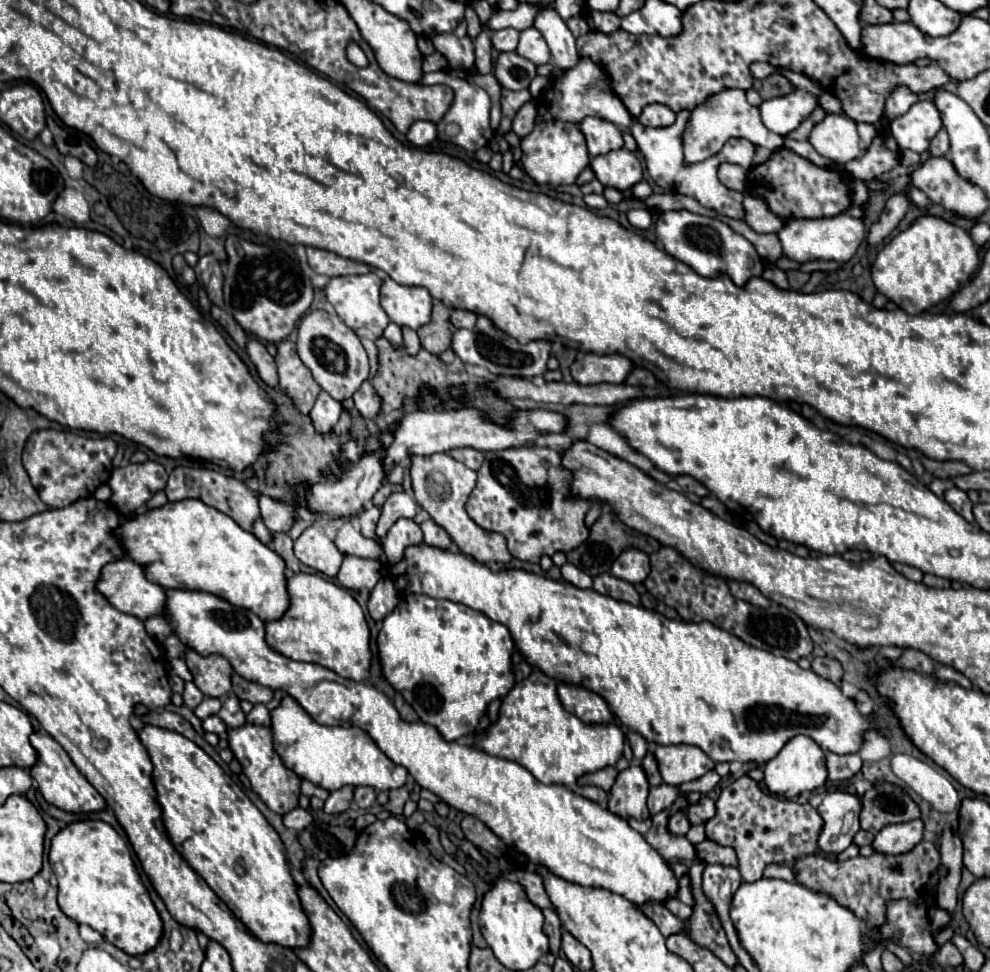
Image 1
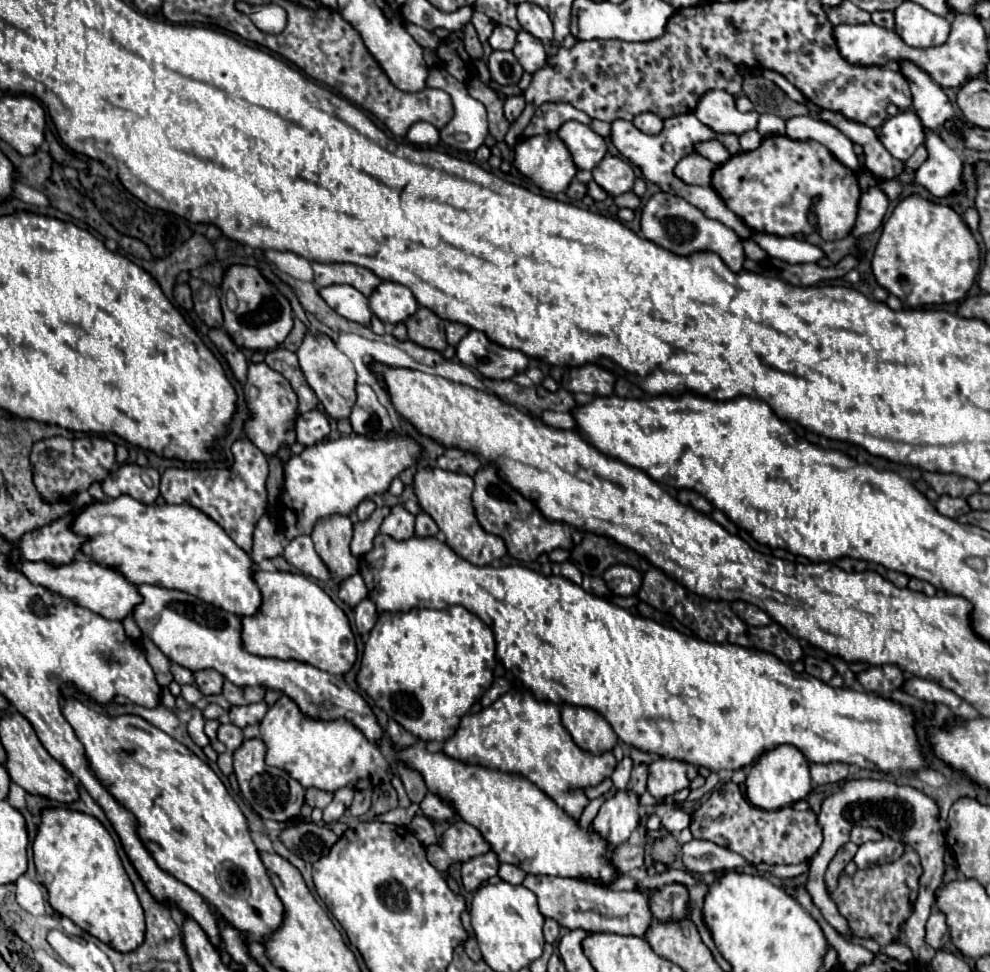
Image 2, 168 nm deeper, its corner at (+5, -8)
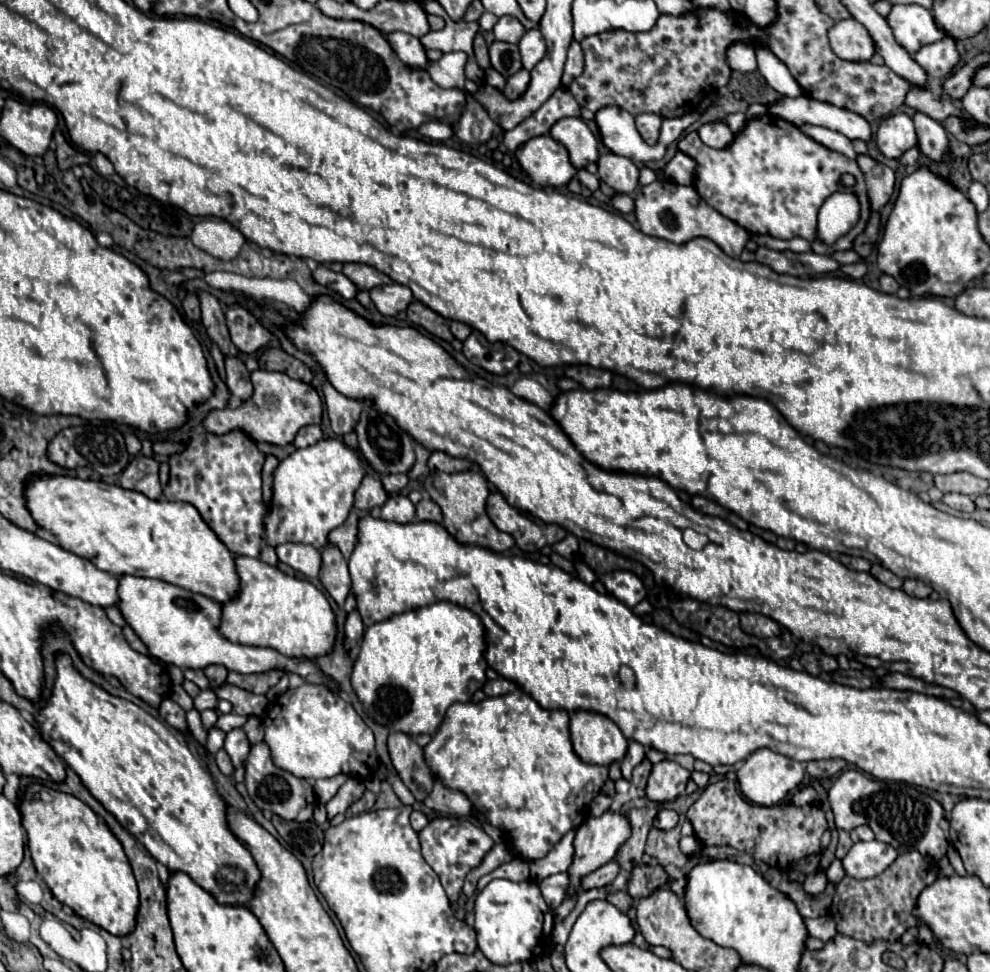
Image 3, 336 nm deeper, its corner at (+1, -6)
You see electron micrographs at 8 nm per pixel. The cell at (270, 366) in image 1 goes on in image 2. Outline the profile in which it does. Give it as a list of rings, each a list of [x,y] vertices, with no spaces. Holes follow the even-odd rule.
[[[252,363],[248,365],[248,379],[244,383],[246,401],[252,411],[252,419],[246,423],[244,431],[248,439],[264,453],[274,455],[282,445],[294,443],[294,413],[296,413],[296,393],[292,391],[290,383],[270,369],[266,363]]]

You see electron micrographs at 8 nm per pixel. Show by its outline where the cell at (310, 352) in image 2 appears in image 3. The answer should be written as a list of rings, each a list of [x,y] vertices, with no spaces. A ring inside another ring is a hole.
[[[324,381],[322,389],[324,389],[324,401],[326,401],[328,417],[332,423],[332,431],[336,435],[348,435],[350,431],[354,431],[356,421],[360,419],[362,403],[344,397],[328,381]]]

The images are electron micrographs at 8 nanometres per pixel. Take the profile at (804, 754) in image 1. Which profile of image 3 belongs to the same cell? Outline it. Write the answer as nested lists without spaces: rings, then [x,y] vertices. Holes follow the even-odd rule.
[[[758,749],[742,763],[742,767],[736,771],[736,775],[738,775],[738,785],[740,785],[742,795],[756,805],[768,807],[768,805],[776,805],[778,801],[782,801],[786,797],[788,791],[796,789],[802,783],[802,777],[806,775],[806,771],[804,771],[804,765],[794,759],[788,759],[770,749]]]

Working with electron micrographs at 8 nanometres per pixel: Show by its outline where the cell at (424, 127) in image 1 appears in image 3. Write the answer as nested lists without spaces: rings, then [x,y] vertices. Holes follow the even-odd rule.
[[[428,121],[418,127],[418,133],[432,141],[446,141],[448,137],[452,137],[452,125],[440,121]]]

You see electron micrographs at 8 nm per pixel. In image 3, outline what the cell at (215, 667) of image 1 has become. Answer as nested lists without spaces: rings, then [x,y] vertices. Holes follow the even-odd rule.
[[[208,665],[204,669],[208,681],[212,687],[220,687],[224,681],[226,681],[226,675],[228,675],[228,669],[224,669],[222,665]]]

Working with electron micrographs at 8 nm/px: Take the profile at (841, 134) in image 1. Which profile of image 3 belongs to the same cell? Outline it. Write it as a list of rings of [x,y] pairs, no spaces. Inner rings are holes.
[[[802,125],[800,127],[808,137],[812,137],[814,141],[822,143],[824,147],[832,149],[832,151],[838,151],[850,159],[856,159],[856,151],[852,147],[852,141],[848,137],[844,137],[842,133],[838,131],[832,131],[832,129],[826,129],[826,127],[816,127],[816,125]]]

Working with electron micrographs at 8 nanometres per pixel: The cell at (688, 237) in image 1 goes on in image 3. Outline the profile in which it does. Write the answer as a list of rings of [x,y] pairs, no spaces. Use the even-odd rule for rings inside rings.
[[[656,179],[654,183],[642,185],[638,189],[638,193],[634,195],[634,207],[636,207],[634,213],[642,233],[672,243],[686,243],[694,237],[708,237],[730,257],[740,257],[750,237],[746,229],[742,229],[734,221],[728,221],[728,217],[712,209],[692,185],[676,185],[668,179]]]

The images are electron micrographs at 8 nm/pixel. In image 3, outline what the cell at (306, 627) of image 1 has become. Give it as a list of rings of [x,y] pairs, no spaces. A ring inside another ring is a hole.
[[[236,557],[236,573],[240,577],[240,591],[230,601],[222,603],[220,633],[242,645],[270,647],[284,657],[316,657],[332,651],[336,639],[334,613],[312,583],[290,577],[260,559]]]

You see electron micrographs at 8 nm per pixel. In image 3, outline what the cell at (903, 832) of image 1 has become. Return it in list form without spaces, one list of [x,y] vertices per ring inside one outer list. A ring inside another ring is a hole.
[[[858,841],[850,847],[846,857],[842,859],[842,867],[848,877],[854,879],[870,879],[880,875],[894,859],[898,857],[892,845],[882,841]]]

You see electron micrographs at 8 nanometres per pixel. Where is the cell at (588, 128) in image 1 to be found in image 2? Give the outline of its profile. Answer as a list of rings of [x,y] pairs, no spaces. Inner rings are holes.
[[[566,121],[558,129],[558,135],[570,149],[578,169],[588,169],[588,171],[594,169],[594,165],[600,163],[600,159],[608,151],[604,137],[594,133],[590,125],[578,121]]]

